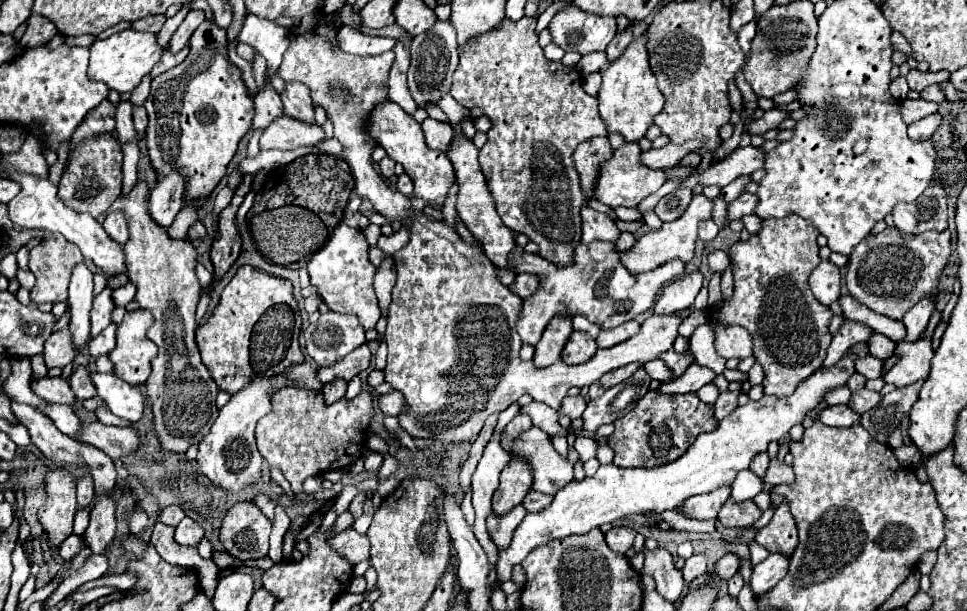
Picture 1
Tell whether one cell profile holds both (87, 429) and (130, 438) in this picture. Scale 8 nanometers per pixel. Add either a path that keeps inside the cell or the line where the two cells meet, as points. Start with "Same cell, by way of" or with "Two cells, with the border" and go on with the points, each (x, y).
Same cell, by way of (109, 430)

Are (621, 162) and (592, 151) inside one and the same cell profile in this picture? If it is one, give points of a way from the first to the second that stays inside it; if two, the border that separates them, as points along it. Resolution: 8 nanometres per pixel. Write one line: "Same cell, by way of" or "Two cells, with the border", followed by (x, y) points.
Two cells, with the border (592, 198), (594, 186), (596, 185), (596, 180), (598, 179), (599, 165), (602, 162), (611, 159), (613, 150)

